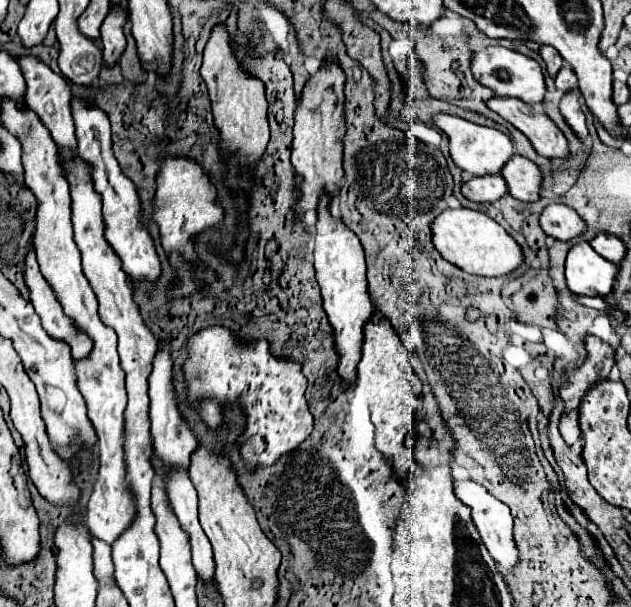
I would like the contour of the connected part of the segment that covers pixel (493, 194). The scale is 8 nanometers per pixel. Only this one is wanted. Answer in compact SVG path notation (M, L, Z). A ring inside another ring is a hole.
M501 174L473 176L463 182L461 194L473 202L497 202L503 194L507 194L507 184Z

